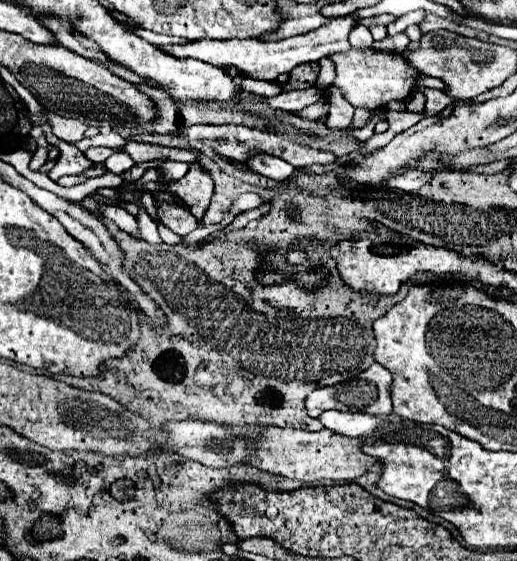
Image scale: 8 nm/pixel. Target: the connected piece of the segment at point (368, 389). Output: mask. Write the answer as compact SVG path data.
M373 363L369 369L361 371L357 377L347 379L339 385L329 385L323 389L313 389L307 395L305 409L309 417L319 417L323 411L337 409L337 411L363 411L367 415L375 417L387 417L391 413L391 373L379 365Z

